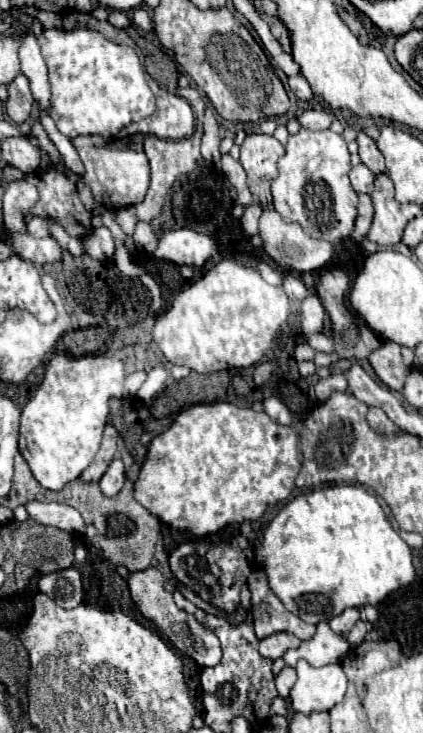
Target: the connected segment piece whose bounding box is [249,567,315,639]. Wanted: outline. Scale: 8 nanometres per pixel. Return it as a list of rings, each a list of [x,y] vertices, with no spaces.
[[[253,569],[249,575],[251,587],[251,607],[255,619],[255,635],[259,639],[269,637],[277,631],[287,631],[297,635],[299,639],[311,639],[315,635],[315,625],[307,625],[293,613],[285,609],[281,599],[271,591],[267,575],[263,569]]]

